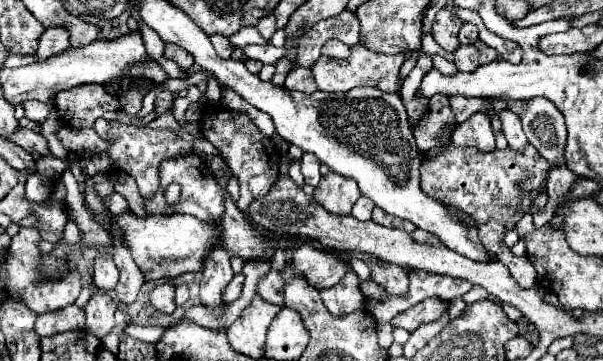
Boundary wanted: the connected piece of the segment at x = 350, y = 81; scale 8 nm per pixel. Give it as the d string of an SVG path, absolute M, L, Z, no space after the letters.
M361 44L353 46L351 52L353 54L345 62L321 56L311 66L311 72L315 76L315 82L317 82L319 90L323 90L323 92L347 92L347 90L351 90L355 86L373 86L373 88L379 88L383 92L399 92L397 78L399 78L399 68L405 62L403 54L387 56L387 54L379 54L379 52L371 50L371 48L365 48Z

